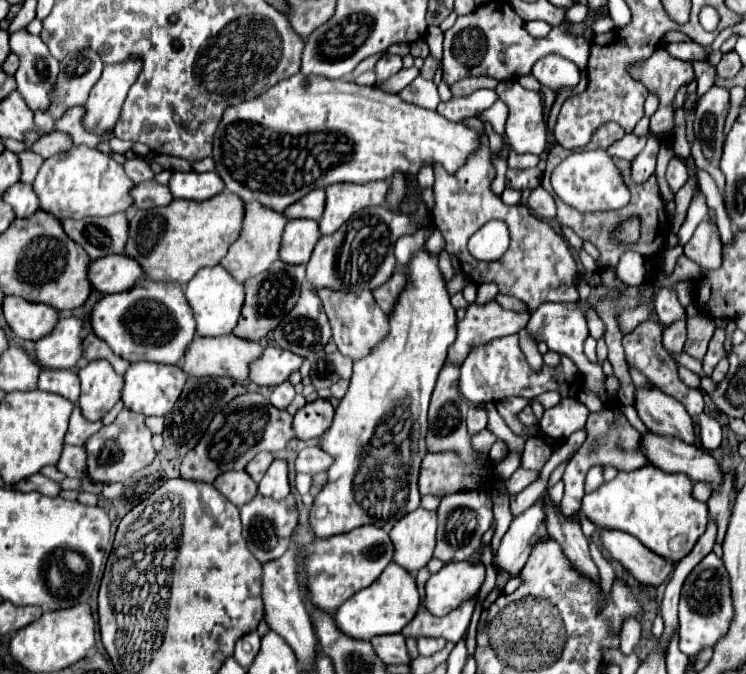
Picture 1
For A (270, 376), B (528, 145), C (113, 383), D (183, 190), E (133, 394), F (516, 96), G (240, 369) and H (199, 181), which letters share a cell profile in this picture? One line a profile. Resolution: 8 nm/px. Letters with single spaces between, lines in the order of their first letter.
A
B F
C
D H
E
G

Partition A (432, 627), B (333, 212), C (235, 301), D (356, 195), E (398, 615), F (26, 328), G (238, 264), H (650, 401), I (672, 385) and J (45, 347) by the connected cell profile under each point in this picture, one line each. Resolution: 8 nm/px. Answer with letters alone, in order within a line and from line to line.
A
B D
C
E
F
G
H
I
J

